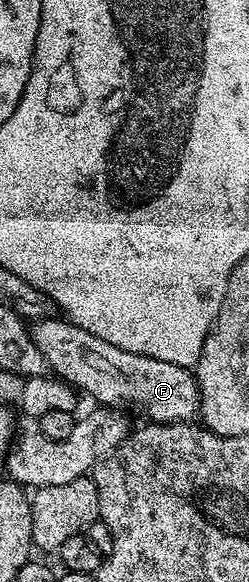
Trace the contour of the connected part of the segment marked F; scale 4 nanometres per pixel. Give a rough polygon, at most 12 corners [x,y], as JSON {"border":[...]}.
{"border":[[66,318],[35,321],[38,354],[100,406],[197,419],[189,369],[118,350]]}

